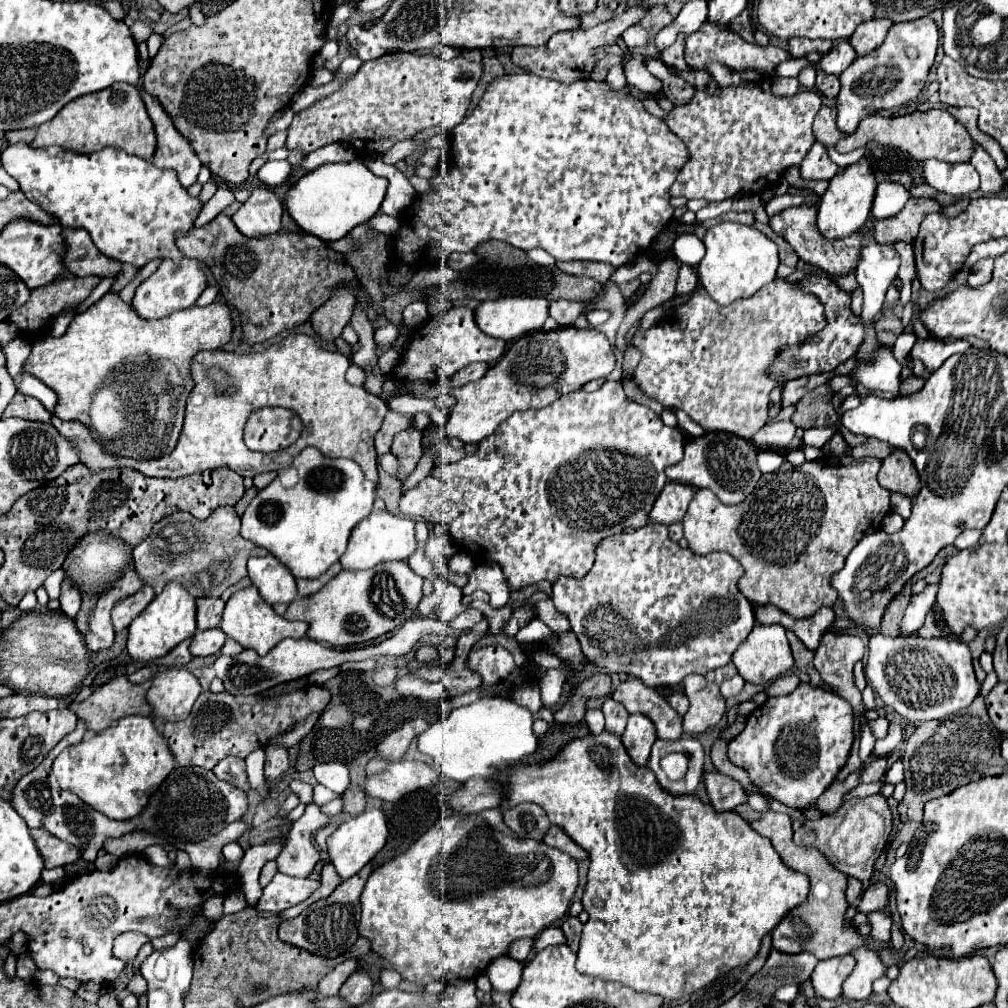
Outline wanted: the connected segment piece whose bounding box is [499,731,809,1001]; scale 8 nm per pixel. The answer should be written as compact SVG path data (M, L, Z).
M603 731L599 735L589 733L581 739L569 741L563 749L557 751L557 755L553 759L549 759L545 763L535 763L535 765L511 763L505 767L507 767L505 769L507 777L503 781L499 781L501 797L507 801L505 807L511 809L519 803L539 805L541 809L545 809L545 813L553 825L561 827L579 847L583 847L589 853L591 867L587 873L587 885L585 885L585 893L581 899L583 909L589 913L589 921L583 925L581 945L579 945L579 953L577 953L577 971L579 973L607 979L607 981L619 981L635 991L647 991L647 993L661 995L667 1001L679 1001L681 997L703 989L705 985L715 981L715 977L751 961L759 953L763 935L767 935L779 923L779 919L783 919L783 915L787 911L791 911L791 907L803 903L809 893L809 879L803 873L785 869L785 865L779 859L779 855L775 853L771 841L767 841L765 837L755 833L743 817L739 817L735 811L719 813L711 805L703 803L695 793L679 795L679 797L667 793L659 785L655 773L649 767L641 767L631 761L631 757L627 755L627 751L621 743L621 737L615 733L609 733L609 731Z

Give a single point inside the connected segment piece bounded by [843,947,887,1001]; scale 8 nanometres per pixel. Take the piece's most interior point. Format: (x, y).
(869, 967)

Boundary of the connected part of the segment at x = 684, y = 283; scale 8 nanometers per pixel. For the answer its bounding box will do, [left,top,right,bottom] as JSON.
[677,265,695,295]

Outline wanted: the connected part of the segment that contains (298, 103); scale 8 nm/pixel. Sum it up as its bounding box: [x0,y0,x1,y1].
[291,79,339,113]

